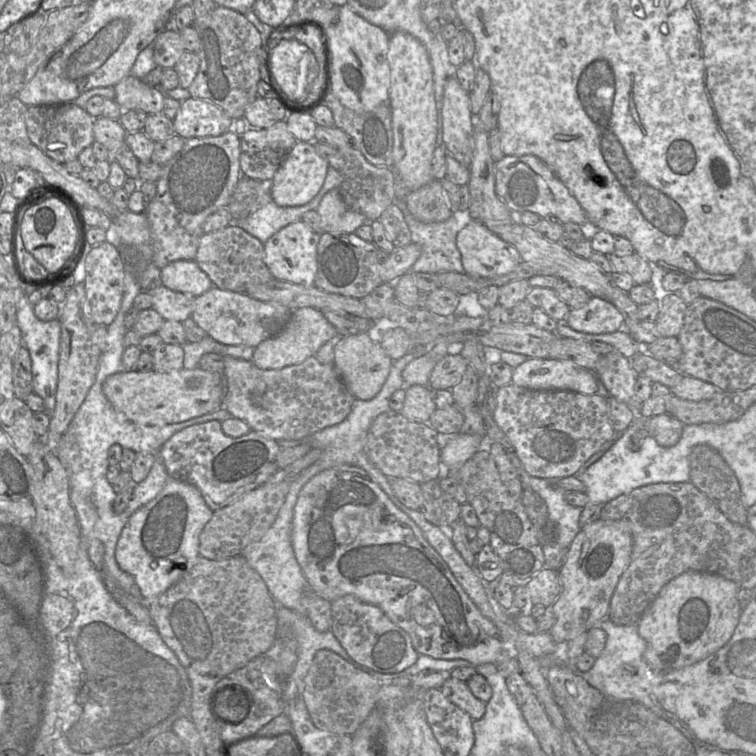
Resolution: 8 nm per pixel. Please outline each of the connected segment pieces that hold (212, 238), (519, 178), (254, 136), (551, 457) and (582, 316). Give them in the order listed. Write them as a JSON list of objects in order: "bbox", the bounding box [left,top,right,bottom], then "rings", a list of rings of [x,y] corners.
[{"bbox":[195,224,273,293],"rings":[[[237,224],[203,234],[195,262],[209,277],[213,286],[221,290],[244,293],[248,287],[264,284],[273,279],[264,262],[264,244]]]},{"bbox":[495,156,587,226],"rings":[[[504,156],[495,162],[495,190],[515,215],[532,212],[541,218],[554,219],[562,224],[575,223],[587,226],[587,216],[576,198],[536,156]]]},{"bbox":[240,121,297,181],"rings":[[[276,121],[269,128],[255,128],[240,135],[240,170],[243,177],[271,181],[297,140],[288,131],[286,121]]]},{"bbox":[493,382,617,479],"rings":[[[512,382],[499,387],[493,418],[513,445],[527,473],[543,479],[560,479],[578,474],[581,466],[617,433],[609,420],[608,398],[569,390],[531,390]]]},{"bbox":[564,296,624,334],"rings":[[[595,296],[583,307],[571,309],[564,322],[573,330],[587,334],[614,333],[624,326],[624,318],[614,304]]]}]

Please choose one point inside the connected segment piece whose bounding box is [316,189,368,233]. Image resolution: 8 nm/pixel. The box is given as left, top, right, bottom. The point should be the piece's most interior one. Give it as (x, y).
(336, 217)

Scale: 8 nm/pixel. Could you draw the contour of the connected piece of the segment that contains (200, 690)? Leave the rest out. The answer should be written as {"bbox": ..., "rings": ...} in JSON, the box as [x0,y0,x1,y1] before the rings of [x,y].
{"bbox":[146,554,278,751],"rings":[[[240,554],[223,560],[211,560],[199,556],[194,566],[175,584],[146,604],[163,641],[174,652],[187,672],[192,688],[189,717],[199,732],[205,749],[222,751],[224,743],[213,712],[213,689],[219,680],[252,659],[265,655],[275,644],[278,638],[276,602],[261,576]]]}

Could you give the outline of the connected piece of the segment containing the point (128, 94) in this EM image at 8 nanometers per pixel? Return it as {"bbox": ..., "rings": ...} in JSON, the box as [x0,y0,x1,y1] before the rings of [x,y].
{"bbox":[114,74,165,114],"rings":[[[129,74],[114,86],[114,100],[123,111],[138,110],[146,114],[162,113],[165,94],[160,87],[149,86]]]}

